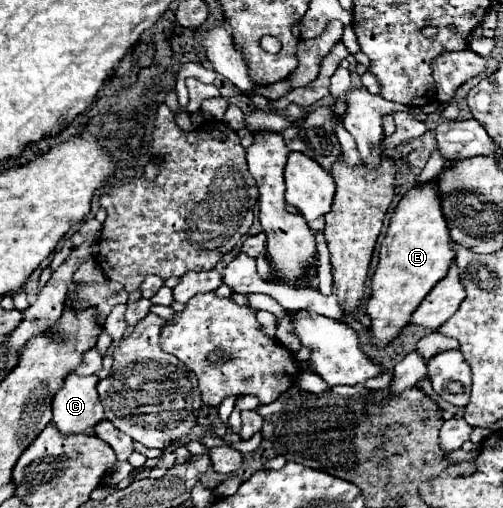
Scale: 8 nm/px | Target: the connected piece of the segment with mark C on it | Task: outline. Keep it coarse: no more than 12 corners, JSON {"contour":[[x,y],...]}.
{"contour":[[66,376],[52,400],[64,434],[104,420],[96,376]]}

